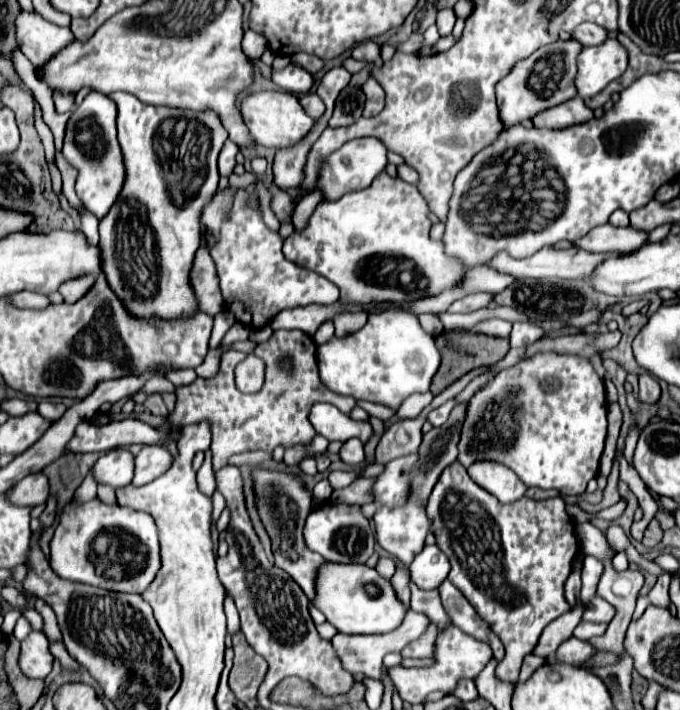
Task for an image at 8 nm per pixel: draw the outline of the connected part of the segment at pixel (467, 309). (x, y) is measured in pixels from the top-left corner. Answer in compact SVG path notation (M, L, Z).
M472 293L472 295L464 297L464 299L454 301L448 311L450 313L472 313L472 311L488 307L492 301L494 301L492 293Z

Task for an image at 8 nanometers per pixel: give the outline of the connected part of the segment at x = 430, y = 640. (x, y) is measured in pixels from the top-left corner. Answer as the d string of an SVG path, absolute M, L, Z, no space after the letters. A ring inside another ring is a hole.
M428 625L428 633L424 633L424 637L418 637L416 641L412 641L412 645L406 645L400 655L410 657L410 659L432 657L434 641L436 641L436 625Z

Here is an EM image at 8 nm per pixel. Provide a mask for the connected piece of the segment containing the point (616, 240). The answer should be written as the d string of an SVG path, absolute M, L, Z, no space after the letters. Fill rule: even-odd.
M610 223L594 227L588 235L584 235L580 241L574 241L574 247L586 249L590 253L604 253L604 251L632 251L640 249L646 243L648 233L636 231L632 227L614 227Z

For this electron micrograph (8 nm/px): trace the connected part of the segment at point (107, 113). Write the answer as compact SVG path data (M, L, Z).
M90 91L82 105L72 113L64 137L64 157L78 171L76 195L98 219L108 213L124 183L124 163L116 139L116 115L116 103L108 95Z

